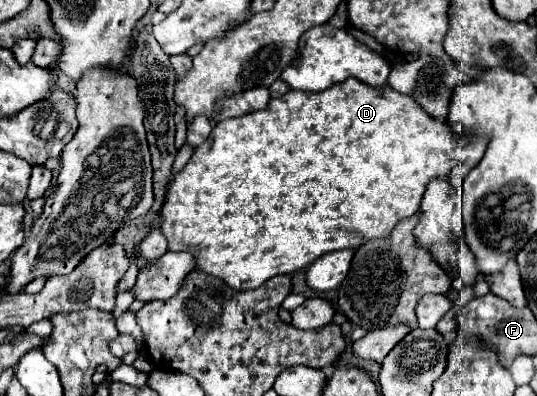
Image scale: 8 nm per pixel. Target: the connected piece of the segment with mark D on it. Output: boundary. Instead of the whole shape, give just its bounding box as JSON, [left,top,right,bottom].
[159,78,489,292]

